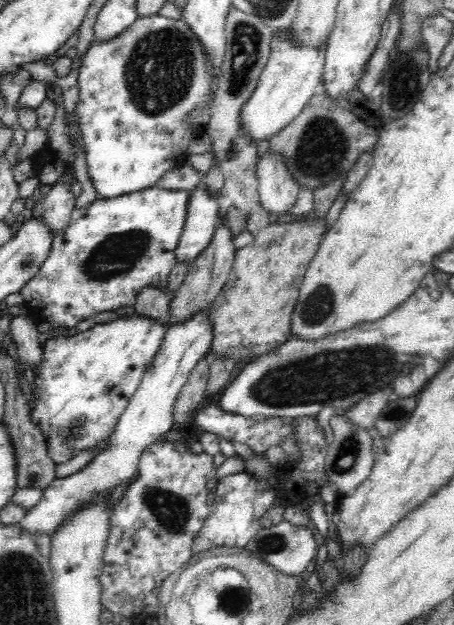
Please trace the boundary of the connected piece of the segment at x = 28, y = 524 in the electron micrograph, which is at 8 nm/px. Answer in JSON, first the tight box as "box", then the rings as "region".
{"box":[18,310,212,537],"region":[[[208,310],[194,314],[185,322],[174,324],[166,331],[152,364],[142,376],[140,385],[121,413],[106,447],[80,470],[63,478],[56,478],[44,491],[41,501],[27,511],[18,528],[35,537],[53,536],[78,510],[96,506],[106,500],[118,485],[136,475],[142,452],[172,429],[172,409],[182,386],[188,381],[196,365],[206,357],[212,343],[212,324]]]}

